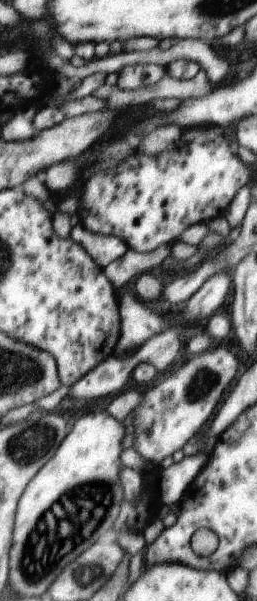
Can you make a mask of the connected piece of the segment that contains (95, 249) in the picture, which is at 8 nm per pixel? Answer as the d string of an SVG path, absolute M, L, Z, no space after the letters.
M77 223L76 226L71 229L69 237L72 238L76 244L80 244L80 246L90 254L90 258L103 269L106 264L122 258L129 249L124 240L114 238L114 236L94 234L94 232L86 230L80 223Z

